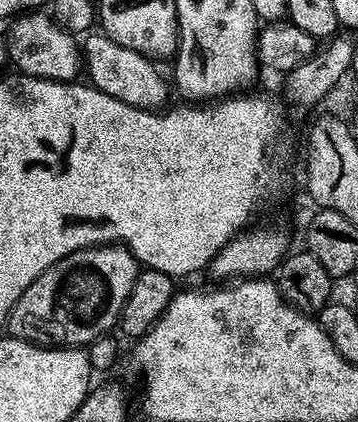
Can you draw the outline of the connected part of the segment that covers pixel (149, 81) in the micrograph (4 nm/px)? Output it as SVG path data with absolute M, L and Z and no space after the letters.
M92 33L83 40L82 67L86 75L88 71L86 79L91 86L118 101L126 101L126 105L154 111L163 108L169 102L167 99L170 83L169 80L168 83L164 80L163 73L156 68L159 66L142 53L126 45L118 45L118 41L114 41L109 35Z

